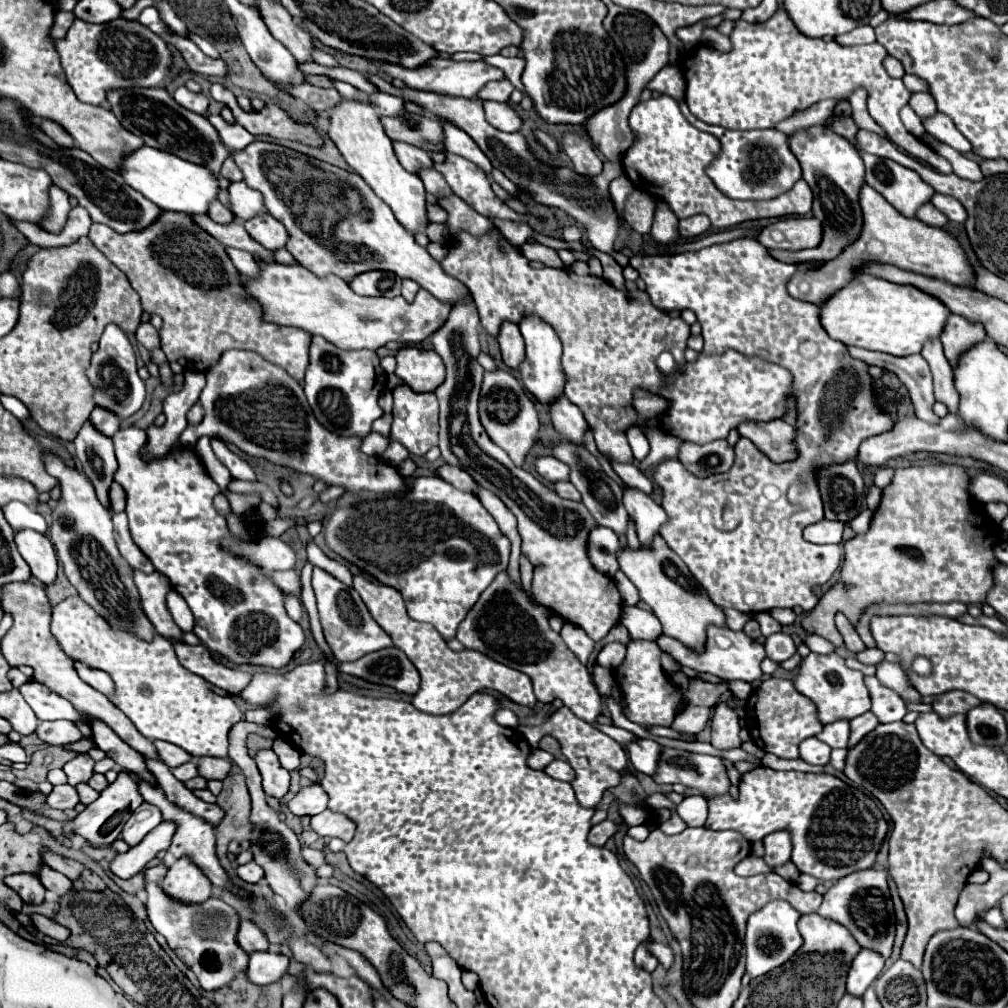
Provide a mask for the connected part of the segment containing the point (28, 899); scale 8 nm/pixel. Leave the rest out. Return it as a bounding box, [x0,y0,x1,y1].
[4,874,46,904]

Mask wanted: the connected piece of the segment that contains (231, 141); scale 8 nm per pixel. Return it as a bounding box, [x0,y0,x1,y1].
[208,114,254,150]

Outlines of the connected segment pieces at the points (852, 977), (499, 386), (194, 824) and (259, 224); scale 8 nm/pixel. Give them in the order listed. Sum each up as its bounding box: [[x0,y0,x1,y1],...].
[[846,950,884,996],[480,370,540,467],[128,772,232,888],[244,212,288,250]]

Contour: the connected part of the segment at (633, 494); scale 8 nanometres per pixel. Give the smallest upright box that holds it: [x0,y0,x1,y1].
[624,486,666,546]

